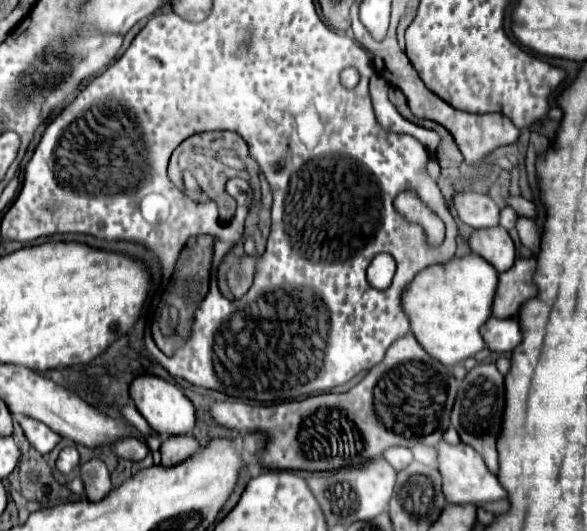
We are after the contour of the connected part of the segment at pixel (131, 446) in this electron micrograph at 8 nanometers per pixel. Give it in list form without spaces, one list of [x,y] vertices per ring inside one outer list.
[[[125,437],[123,441],[115,443],[113,449],[115,449],[115,453],[117,453],[119,457],[131,459],[131,461],[141,461],[141,459],[147,457],[147,453],[149,453],[149,447],[147,447],[143,441],[133,439],[133,437]]]

